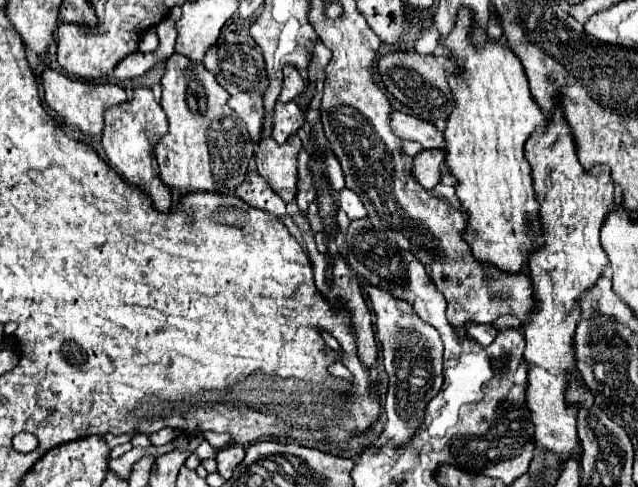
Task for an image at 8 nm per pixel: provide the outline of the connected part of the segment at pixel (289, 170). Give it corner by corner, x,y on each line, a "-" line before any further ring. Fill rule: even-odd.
297,134
289,136
285,144
277,144
271,136
267,136
255,148
257,172
283,200
295,200
299,150
301,150
301,140

